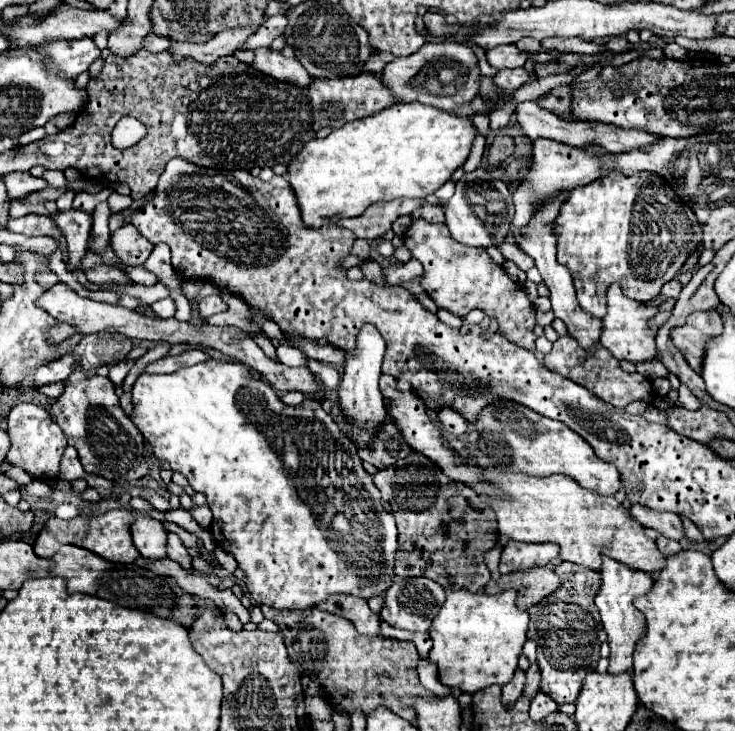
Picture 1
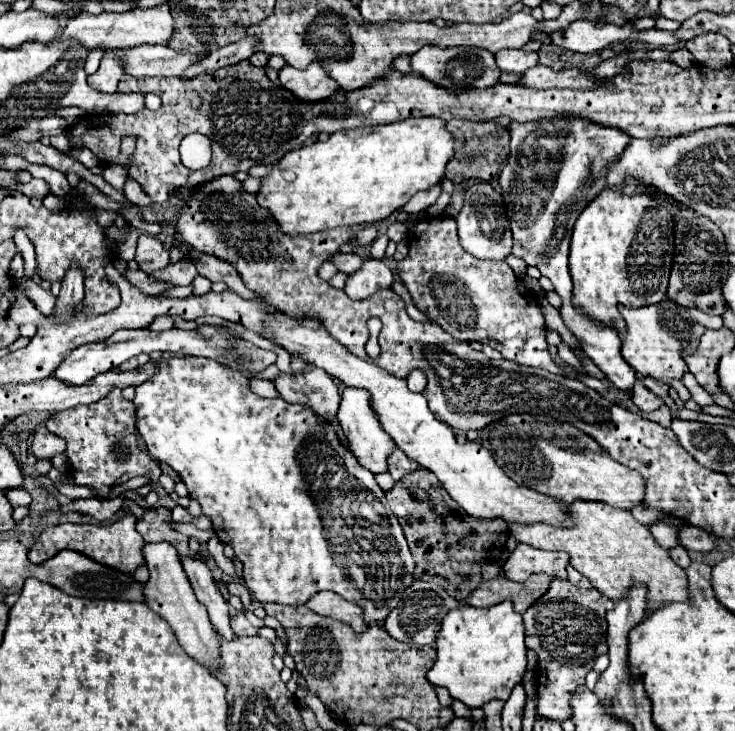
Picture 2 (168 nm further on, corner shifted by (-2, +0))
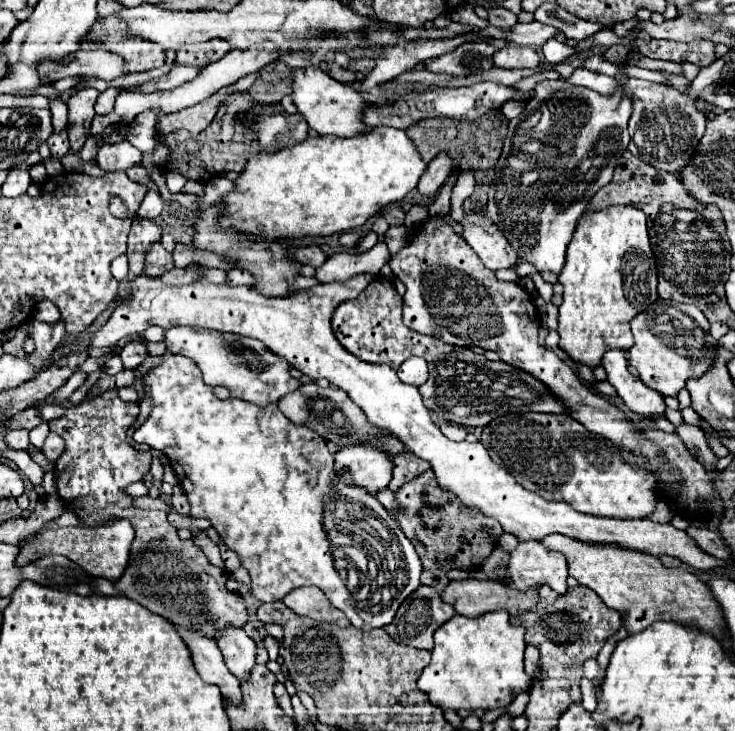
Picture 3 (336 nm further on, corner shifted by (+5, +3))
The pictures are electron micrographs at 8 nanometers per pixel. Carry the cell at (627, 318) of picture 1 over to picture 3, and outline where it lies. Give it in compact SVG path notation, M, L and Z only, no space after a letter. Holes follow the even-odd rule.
M655 302L653 312L641 312L631 322L635 344L625 352L627 362L637 368L641 382L663 396L677 396L689 378L699 378L713 362L717 340L709 336L709 320L691 304Z

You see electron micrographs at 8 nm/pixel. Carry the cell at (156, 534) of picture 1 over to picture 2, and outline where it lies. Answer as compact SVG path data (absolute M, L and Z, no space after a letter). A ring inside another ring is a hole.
M150 543L144 547L144 557L146 557L146 567L150 569L150 579L144 587L146 605L170 623L176 639L186 649L186 653L192 659L196 659L202 667L206 667L210 673L214 673L216 661L220 659L218 637L216 637L216 631L208 619L204 605L198 603L192 593L190 581L182 569L182 563L180 563L180 557L176 555L176 549L170 543Z

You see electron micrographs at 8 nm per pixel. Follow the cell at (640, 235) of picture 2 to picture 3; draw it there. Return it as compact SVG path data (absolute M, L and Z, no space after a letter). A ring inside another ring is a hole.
M627 204L585 212L567 246L567 262L559 282L563 284L559 346L573 360L599 366L605 350L633 346L629 318L657 300L657 266L643 210Z

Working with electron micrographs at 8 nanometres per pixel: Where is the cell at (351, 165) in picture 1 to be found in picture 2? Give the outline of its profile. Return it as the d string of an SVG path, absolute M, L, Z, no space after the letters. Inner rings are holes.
M412 117L390 125L336 131L324 143L316 141L310 147L300 147L286 153L276 165L272 165L270 173L262 177L262 187L256 193L256 199L264 209L272 211L280 231L288 235L306 235L332 227L376 223L402 209L414 193L440 183L452 153L454 137L444 129L444 121L436 117Z

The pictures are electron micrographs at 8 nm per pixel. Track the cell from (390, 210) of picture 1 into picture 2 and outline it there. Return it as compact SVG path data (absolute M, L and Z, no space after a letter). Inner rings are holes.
M434 185L432 189L426 189L426 191L420 191L420 193L416 193L416 195L408 201L408 205L402 207L402 211L406 211L406 213L426 211L430 205L434 205L434 201L438 199L438 195L440 195L440 185Z

